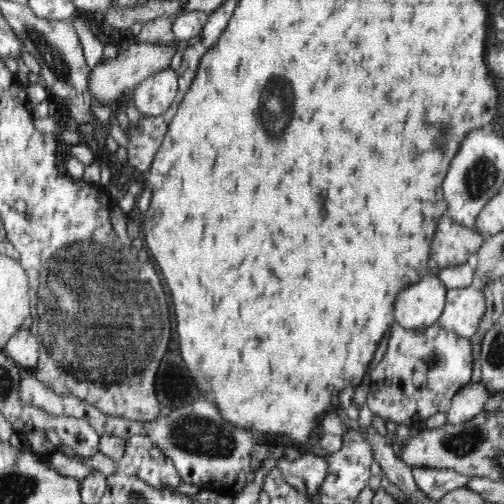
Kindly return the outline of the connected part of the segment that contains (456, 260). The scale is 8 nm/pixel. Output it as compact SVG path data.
M445 215L438 221L431 240L431 257L436 260L437 270L459 265L476 254L482 244L480 233Z

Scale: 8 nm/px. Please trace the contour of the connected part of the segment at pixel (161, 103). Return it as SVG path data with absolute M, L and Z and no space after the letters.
M171 67L146 78L133 92L138 111L146 115L162 114L170 108L179 90L177 71Z

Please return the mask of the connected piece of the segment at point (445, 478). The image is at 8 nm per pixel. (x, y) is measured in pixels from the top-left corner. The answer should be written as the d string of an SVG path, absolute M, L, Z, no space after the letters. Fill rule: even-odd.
M412 468L414 481L430 499L440 501L450 490L466 487L472 478L470 475L460 474L450 469Z

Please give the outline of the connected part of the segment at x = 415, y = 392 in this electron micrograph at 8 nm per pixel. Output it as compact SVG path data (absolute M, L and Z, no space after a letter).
M394 322L389 329L386 351L380 362L369 370L370 392L367 394L368 408L382 420L390 420L394 424L411 426L424 420L426 422L433 414L447 412L451 406L453 396L466 384L472 382L474 374L472 345L469 339L448 331L441 325L434 323L420 332L417 329L403 327Z

